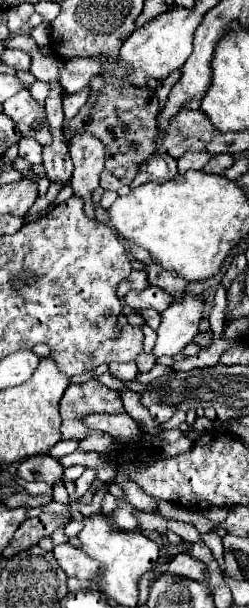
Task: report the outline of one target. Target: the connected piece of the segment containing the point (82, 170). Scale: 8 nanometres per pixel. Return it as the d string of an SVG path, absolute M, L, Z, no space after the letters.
M76 132L70 144L70 154L74 162L74 172L70 186L74 188L74 194L84 198L84 212L88 218L94 218L94 206L90 192L98 186L100 172L104 168L104 146L86 132Z

